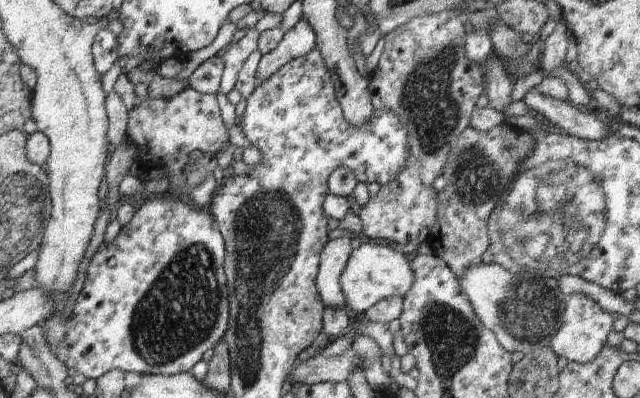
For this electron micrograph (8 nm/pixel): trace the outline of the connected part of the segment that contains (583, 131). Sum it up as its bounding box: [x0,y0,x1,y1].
[524,88,610,141]

